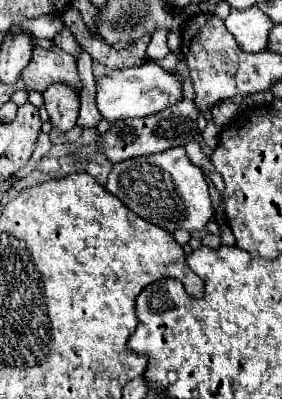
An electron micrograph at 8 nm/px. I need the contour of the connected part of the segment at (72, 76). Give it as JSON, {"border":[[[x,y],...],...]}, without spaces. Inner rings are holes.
{"border":[[[35,48],[33,60],[27,64],[21,76],[27,88],[37,92],[45,92],[47,84],[55,84],[55,82],[65,82],[75,88],[81,88],[75,58],[63,52],[61,48],[53,48],[53,50]]]}

